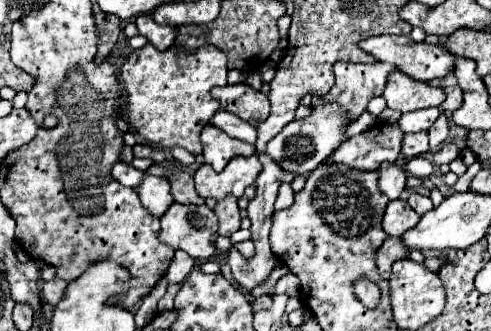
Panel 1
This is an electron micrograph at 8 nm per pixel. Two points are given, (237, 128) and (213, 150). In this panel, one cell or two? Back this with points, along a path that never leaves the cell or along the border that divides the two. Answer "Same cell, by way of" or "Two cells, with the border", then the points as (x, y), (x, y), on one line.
Two cells, with the border (210, 122), (212, 125), (223, 129), (228, 135), (255, 146)

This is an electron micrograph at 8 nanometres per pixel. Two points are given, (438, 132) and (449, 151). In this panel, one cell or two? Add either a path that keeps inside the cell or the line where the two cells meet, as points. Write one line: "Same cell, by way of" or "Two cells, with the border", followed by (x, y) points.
Two cells, with the border (430, 153), (436, 152), (445, 142), (447, 142)

